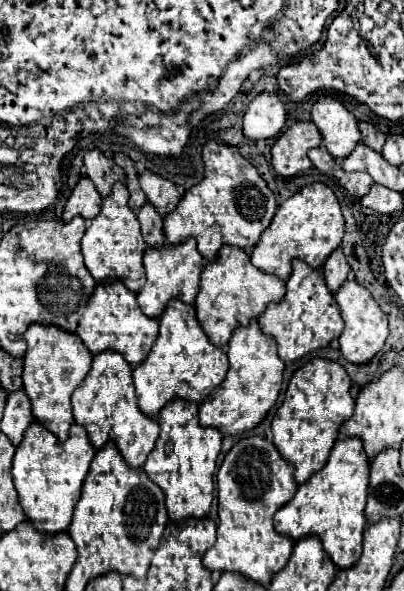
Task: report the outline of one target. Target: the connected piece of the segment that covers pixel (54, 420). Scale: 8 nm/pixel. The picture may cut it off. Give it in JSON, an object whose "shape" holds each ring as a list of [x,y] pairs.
{"shape":[[[33,324],[25,332],[25,340],[27,354],[23,358],[23,390],[31,400],[33,418],[43,424],[49,432],[53,432],[59,442],[65,442],[69,436],[69,426],[73,424],[71,394],[91,370],[93,354],[85,348],[85,344],[81,344],[77,334],[61,332],[61,328],[45,328],[41,324]]]}

